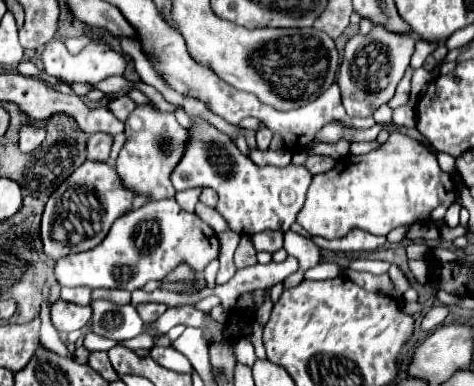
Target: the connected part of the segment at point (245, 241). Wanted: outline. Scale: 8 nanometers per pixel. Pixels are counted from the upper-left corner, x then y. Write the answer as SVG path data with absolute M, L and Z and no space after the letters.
M242 236L240 246L238 246L236 254L234 254L234 262L236 262L236 268L246 268L246 266L256 264L256 248L252 246L248 236Z

